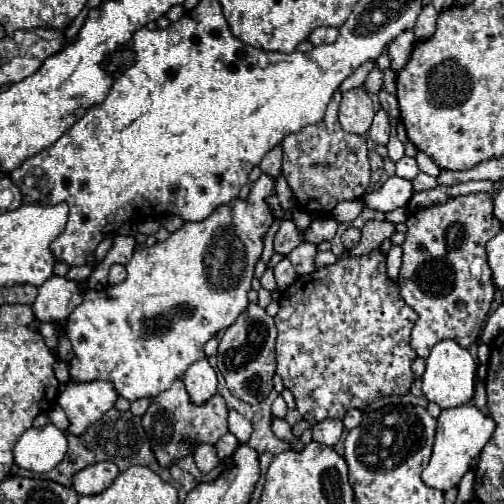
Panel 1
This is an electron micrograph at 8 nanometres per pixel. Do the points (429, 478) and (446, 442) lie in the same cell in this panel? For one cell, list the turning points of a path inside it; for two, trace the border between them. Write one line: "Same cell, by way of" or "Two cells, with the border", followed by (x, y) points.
Same cell, by way of (437, 460)

